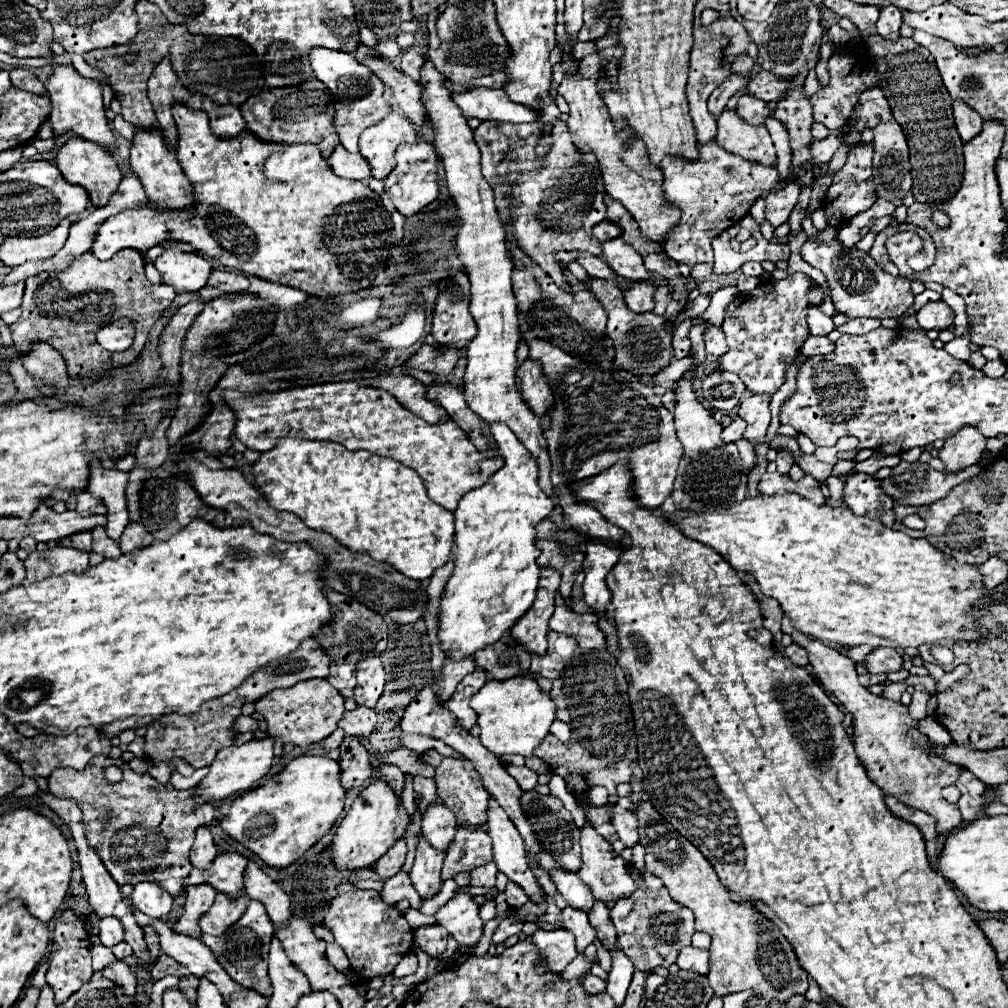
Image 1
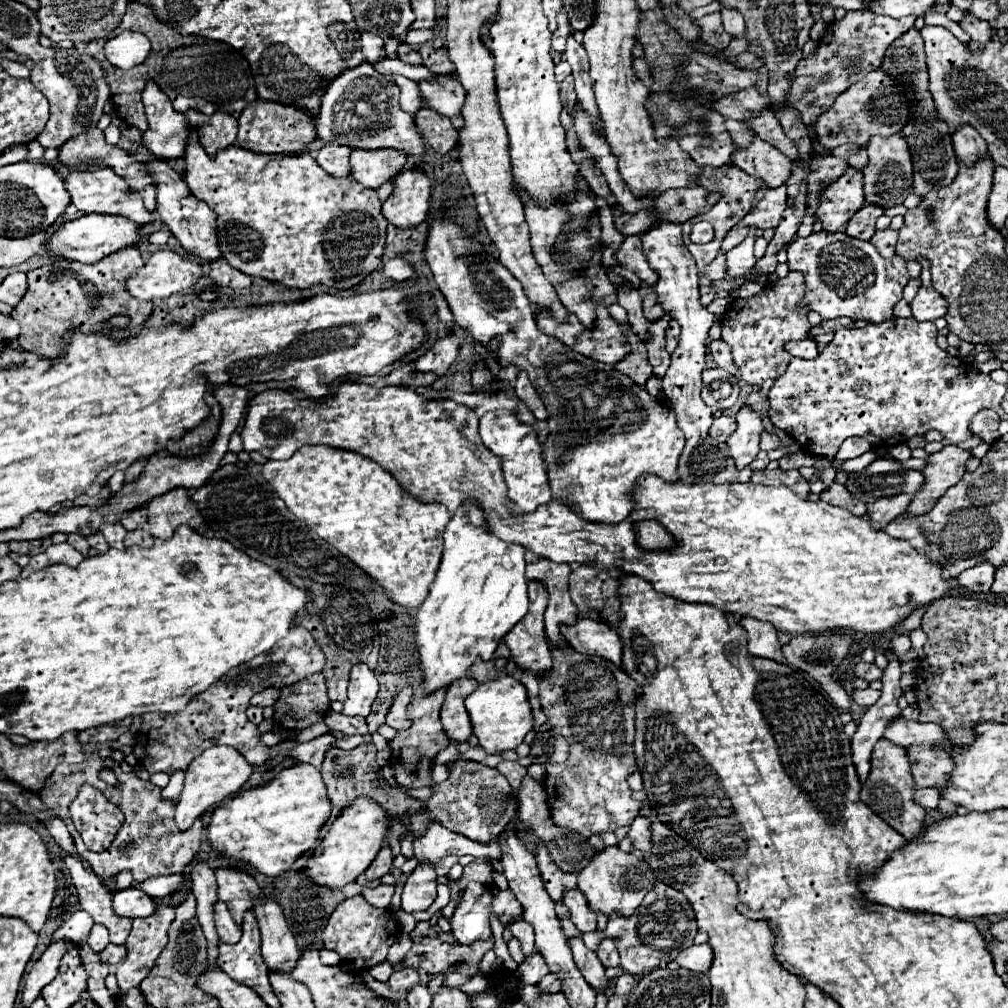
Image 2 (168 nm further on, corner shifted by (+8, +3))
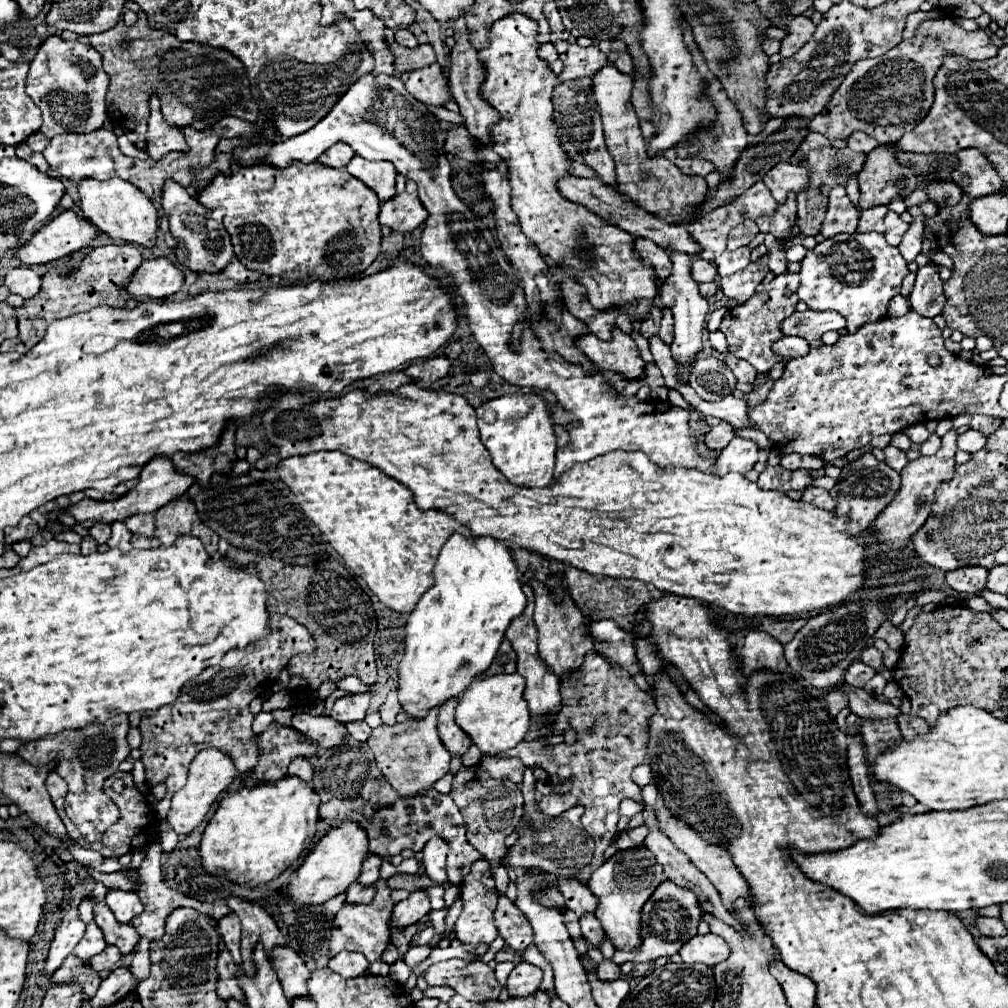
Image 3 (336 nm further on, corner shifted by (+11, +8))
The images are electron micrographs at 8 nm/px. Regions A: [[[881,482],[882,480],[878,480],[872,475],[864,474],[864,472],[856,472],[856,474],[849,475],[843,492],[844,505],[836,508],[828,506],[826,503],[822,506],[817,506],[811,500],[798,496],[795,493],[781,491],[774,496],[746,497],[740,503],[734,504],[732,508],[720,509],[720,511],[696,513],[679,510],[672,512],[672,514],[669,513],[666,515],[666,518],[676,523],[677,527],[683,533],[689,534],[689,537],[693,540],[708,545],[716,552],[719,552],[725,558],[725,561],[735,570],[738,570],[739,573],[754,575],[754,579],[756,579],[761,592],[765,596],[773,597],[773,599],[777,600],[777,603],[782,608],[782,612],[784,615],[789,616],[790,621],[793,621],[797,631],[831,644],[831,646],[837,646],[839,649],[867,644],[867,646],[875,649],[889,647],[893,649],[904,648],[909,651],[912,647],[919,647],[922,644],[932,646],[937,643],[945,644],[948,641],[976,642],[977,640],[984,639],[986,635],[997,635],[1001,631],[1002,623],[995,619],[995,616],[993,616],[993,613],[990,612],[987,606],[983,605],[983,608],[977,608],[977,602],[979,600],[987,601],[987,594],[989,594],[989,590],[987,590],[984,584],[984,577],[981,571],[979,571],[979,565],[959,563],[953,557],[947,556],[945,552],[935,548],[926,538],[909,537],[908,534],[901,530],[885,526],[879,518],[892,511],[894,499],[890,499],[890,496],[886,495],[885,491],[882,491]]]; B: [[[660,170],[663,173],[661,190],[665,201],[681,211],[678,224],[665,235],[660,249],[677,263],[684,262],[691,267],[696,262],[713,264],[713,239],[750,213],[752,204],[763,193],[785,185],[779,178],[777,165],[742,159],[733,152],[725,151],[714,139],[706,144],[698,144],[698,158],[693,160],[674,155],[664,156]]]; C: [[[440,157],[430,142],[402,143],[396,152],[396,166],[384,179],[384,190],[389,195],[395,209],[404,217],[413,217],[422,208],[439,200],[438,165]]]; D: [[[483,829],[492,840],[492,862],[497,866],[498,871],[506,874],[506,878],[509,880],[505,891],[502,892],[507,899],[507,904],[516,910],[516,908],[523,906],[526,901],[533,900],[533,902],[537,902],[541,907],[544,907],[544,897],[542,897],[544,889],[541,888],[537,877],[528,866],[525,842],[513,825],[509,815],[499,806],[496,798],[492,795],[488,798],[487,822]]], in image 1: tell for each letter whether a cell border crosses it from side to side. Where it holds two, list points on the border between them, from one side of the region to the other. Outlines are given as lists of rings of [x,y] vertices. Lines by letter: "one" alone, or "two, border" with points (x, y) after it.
A: two, border (844, 505), (857, 515), (878, 518)
B: one
C: one
D: two, border (509, 881), (511, 880), (516, 883), (530, 899)

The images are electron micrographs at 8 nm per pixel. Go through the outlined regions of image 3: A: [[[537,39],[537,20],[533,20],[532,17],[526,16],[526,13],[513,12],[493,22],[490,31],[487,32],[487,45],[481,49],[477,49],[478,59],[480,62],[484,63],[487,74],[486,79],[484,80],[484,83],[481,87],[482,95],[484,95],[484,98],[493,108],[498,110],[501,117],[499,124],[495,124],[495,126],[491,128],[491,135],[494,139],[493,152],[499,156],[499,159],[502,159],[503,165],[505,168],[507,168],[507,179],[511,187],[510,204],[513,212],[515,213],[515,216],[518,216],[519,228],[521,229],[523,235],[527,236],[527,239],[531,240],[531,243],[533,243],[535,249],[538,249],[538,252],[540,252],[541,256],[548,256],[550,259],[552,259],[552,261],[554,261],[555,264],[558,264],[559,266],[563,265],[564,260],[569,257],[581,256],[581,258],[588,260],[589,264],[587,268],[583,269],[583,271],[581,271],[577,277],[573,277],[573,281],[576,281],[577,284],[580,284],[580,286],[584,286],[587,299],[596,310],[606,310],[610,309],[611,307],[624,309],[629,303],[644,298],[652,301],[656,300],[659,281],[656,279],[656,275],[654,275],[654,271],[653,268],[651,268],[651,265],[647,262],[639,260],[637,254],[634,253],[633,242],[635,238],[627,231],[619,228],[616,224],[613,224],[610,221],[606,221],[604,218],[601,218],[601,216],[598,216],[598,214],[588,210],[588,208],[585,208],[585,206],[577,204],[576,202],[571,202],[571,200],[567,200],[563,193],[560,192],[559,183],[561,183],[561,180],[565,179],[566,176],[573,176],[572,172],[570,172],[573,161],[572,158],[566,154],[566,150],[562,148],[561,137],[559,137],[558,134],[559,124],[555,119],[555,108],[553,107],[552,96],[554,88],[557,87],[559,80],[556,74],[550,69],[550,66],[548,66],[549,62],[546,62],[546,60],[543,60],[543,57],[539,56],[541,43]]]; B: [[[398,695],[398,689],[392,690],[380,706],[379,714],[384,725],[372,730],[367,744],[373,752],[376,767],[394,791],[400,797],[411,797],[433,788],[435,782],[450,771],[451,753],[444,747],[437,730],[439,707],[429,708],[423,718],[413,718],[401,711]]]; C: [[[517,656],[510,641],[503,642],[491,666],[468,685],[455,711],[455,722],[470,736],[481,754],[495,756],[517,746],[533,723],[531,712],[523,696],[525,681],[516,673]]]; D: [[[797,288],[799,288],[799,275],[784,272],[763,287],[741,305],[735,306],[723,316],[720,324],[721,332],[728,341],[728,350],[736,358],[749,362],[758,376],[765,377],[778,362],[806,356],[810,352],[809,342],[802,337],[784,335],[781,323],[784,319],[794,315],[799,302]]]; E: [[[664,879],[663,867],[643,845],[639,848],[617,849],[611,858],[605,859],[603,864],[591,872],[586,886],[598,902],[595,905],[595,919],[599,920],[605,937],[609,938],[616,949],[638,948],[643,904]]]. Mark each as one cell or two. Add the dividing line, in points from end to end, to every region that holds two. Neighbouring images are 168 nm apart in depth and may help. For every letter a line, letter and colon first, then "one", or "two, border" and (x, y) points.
A: one
B: two, border (401, 711), (395, 716), (396, 722), (393, 725), (384, 725)
C: two, border (515, 672), (495, 674), (476, 678)
D: two, border (785, 335), (782, 335), (772, 345), (772, 349), (785, 359)
E: one

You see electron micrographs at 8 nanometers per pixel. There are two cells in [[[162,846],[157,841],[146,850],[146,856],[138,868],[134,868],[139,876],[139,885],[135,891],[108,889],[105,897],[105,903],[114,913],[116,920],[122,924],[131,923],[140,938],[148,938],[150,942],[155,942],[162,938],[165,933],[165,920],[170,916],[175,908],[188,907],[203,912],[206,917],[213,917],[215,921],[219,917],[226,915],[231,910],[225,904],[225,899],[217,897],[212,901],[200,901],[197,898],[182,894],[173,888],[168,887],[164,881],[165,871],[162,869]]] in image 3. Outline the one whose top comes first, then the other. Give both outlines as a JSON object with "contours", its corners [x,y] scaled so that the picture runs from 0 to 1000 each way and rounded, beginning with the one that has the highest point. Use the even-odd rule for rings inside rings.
{"contours":[[[[156,834],[146,841],[145,849],[143,849],[141,857],[139,857],[137,861],[132,862],[138,869],[138,878],[134,885],[137,887],[141,897],[143,897],[143,902],[141,907],[132,911],[130,917],[133,919],[135,925],[137,925],[139,931],[147,931],[150,936],[163,929],[164,913],[174,901],[192,901],[196,903],[196,905],[201,905],[204,910],[213,911],[214,915],[217,910],[222,909],[229,904],[225,897],[223,897],[223,892],[220,890],[215,890],[211,895],[198,894],[195,891],[181,887],[178,884],[167,880],[163,874],[164,864],[161,862],[161,847],[161,839],[159,838],[159,835]]],[[[107,882],[106,885],[104,896],[117,915],[128,917],[134,909],[141,907],[143,897],[134,884]]]]}

